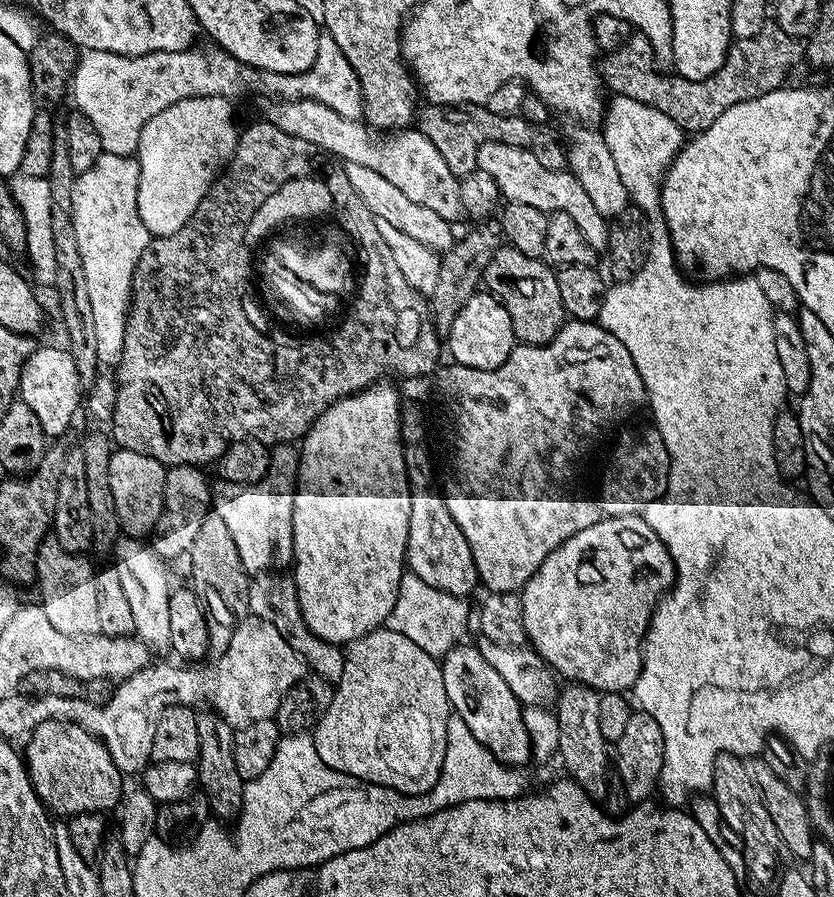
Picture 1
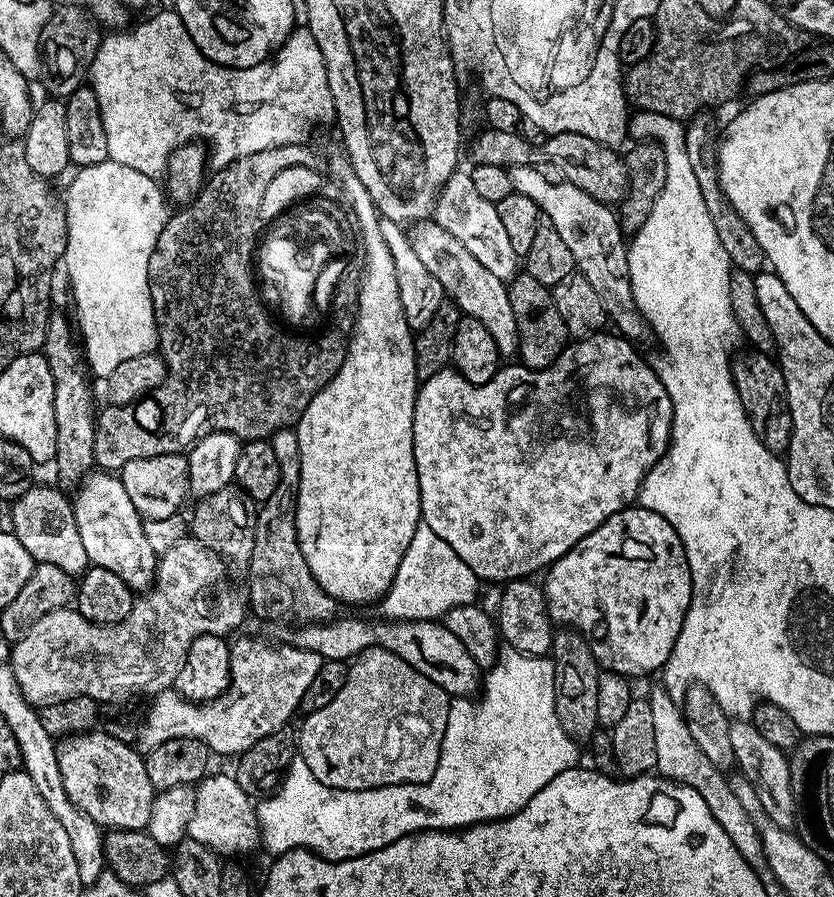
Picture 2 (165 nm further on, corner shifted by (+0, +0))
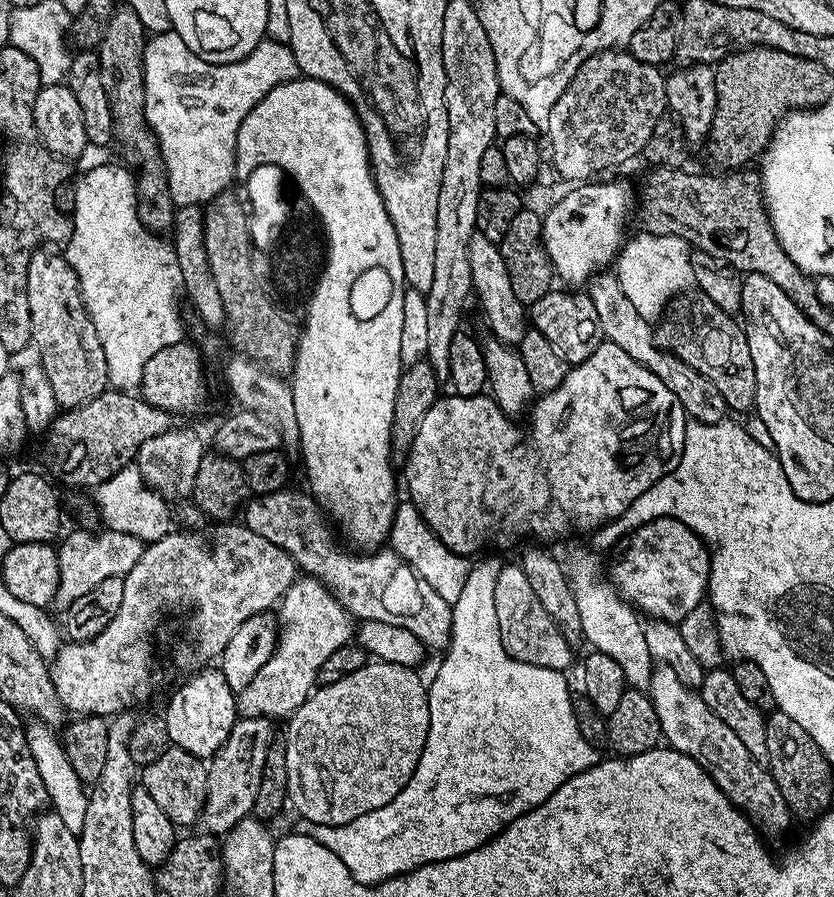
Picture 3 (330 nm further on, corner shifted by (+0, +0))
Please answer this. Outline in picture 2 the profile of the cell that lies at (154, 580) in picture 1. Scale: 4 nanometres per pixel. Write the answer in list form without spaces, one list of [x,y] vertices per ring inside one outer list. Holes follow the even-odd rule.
[[[93,470],[84,477],[82,487],[76,494],[71,503],[89,565],[118,574],[118,578],[122,578],[122,582],[126,582],[126,586],[130,586],[133,593],[140,594],[151,588],[156,579],[158,555],[146,540],[145,521],[136,513],[134,502],[130,502],[130,494],[126,494],[126,486],[122,486],[119,475],[108,470]]]

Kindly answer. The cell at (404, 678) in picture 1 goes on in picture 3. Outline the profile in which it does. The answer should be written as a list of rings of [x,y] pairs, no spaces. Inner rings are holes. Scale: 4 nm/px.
[[[369,662],[363,664],[354,674],[346,674],[346,678],[333,684],[319,685],[309,696],[297,712],[293,712],[288,724],[288,736],[283,737],[286,746],[286,778],[288,779],[288,798],[291,807],[296,807],[296,812],[304,820],[309,820],[312,826],[325,824],[326,826],[342,826],[346,822],[354,822],[362,814],[370,814],[370,810],[378,810],[378,806],[386,806],[394,794],[405,785],[414,774],[418,758],[421,757],[424,734],[430,729],[430,706],[428,705],[428,689],[425,681],[420,681],[421,673],[414,668],[386,664],[383,662]]]

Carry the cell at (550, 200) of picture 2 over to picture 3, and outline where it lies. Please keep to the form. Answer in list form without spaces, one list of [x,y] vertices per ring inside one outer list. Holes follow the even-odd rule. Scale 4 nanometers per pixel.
[[[604,270],[592,277],[587,285],[588,297],[594,302],[598,309],[598,322],[602,322],[604,339],[609,344],[619,346],[634,358],[650,374],[654,374],[664,383],[666,390],[678,398],[680,405],[684,407],[685,413],[697,424],[717,424],[718,421],[725,419],[729,411],[728,403],[718,394],[718,386],[706,378],[706,374],[698,374],[694,366],[690,366],[682,358],[678,358],[667,347],[656,345],[656,332],[653,325],[638,310],[634,308],[634,302],[626,298],[626,294],[620,285],[620,279],[611,271]]]

